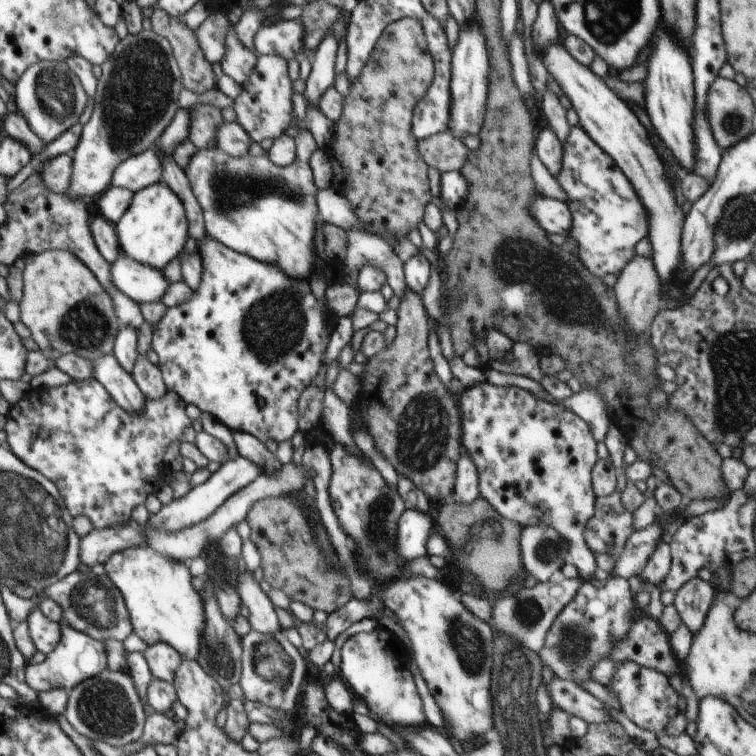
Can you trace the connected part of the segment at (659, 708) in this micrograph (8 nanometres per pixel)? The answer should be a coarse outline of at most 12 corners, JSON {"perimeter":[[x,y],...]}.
{"perimeter":[[617,664],[606,688],[630,721],[656,735],[678,712],[666,674]]}

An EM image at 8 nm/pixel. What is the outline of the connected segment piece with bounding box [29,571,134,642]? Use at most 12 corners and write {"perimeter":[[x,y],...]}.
{"perimeter":[[75,571],[37,592],[61,622],[95,640],[134,633],[122,594],[106,573]]}

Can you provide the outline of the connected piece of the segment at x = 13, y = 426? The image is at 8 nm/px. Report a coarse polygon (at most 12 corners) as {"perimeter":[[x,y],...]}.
{"perimeter":[[92,377],[32,388],[6,445],[72,517],[121,527],[192,420]]}

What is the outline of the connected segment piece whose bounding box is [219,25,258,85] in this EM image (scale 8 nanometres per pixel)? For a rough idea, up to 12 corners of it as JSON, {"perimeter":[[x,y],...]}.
{"perimeter":[[226,30],[223,74],[243,85],[255,70],[258,56]]}

